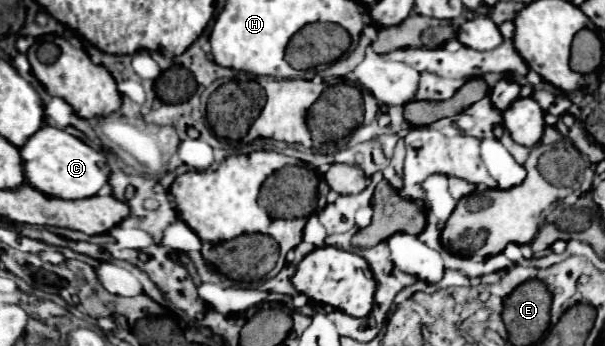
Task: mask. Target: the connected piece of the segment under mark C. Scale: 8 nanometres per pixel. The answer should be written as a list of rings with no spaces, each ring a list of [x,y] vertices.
[[[47,124],[41,126],[19,148],[19,152],[21,152],[27,184],[51,198],[79,200],[79,198],[95,196],[99,188],[107,184],[107,178],[109,178],[109,166],[103,152],[97,152],[91,146],[83,144],[79,138]]]

